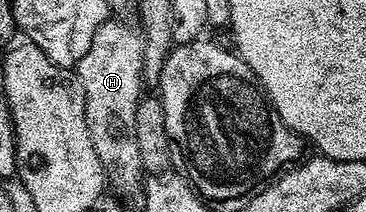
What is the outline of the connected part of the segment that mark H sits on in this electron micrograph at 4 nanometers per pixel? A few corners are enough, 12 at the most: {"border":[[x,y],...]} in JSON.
{"border":[[98,26],[76,76],[109,188],[137,194],[146,43]]}

